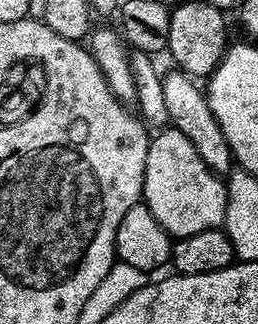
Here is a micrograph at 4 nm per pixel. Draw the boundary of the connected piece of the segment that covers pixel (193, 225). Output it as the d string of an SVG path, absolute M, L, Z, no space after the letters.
M165 126L165 131L160 131L151 136L146 153L146 173L144 174L144 193L142 202L154 213L158 225L168 231L169 236L181 239L190 237L199 231L215 231L224 221L224 201L226 187L218 181L217 176L209 172L207 166L192 149L190 141L178 134L175 127Z

